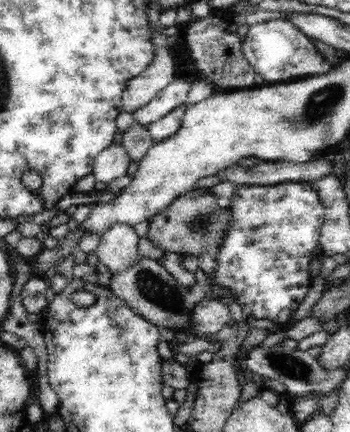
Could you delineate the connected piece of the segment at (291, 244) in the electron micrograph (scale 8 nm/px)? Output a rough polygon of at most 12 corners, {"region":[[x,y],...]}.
{"region":[[312,184],[237,187],[216,281],[286,325],[325,224]]}

